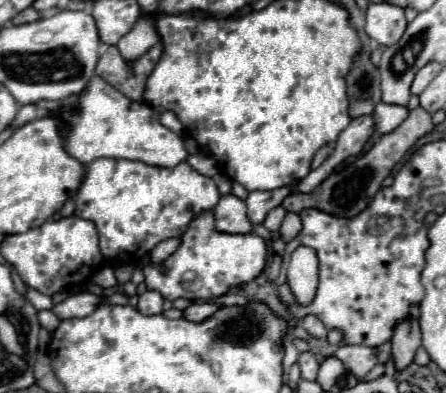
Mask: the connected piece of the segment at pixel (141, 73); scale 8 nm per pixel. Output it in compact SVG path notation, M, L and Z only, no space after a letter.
M108 45L100 55L96 65L96 75L102 77L106 83L114 85L120 93L130 97L132 101L142 101L144 85L152 69L156 67L162 53L162 45L154 45L150 51L142 55L142 59L128 63L116 45Z

